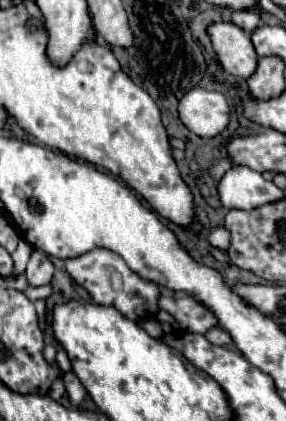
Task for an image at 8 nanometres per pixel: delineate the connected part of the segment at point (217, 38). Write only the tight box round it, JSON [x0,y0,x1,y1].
[208,22,258,78]

